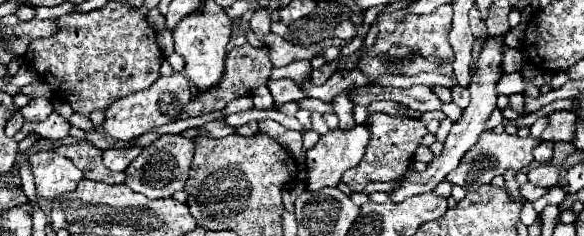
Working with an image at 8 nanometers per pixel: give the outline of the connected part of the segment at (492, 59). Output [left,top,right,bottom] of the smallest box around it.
[390,35,504,203]

